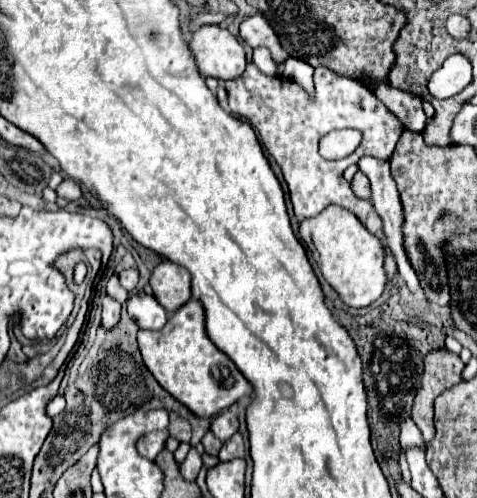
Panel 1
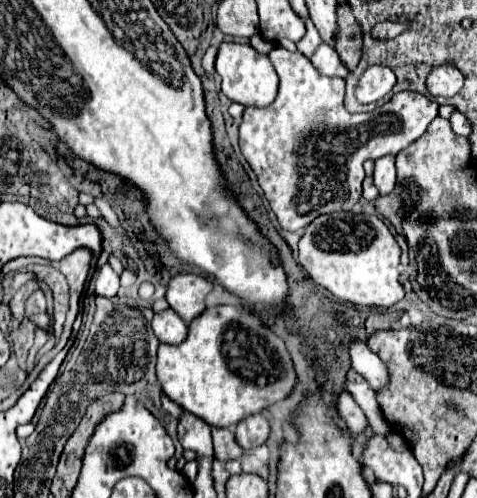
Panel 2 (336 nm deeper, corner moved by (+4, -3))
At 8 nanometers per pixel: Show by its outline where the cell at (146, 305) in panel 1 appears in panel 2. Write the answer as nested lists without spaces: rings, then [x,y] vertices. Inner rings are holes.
[[[173,309],[155,313],[151,325],[161,343],[181,343],[185,341],[187,329],[189,329],[189,323],[183,321]]]

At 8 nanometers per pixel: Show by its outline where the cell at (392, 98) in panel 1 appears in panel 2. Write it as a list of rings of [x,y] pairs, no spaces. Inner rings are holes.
[[[321,43],[317,47],[317,51],[311,57],[311,63],[315,65],[315,69],[321,75],[335,75],[335,77],[347,77],[349,75],[349,71],[345,69],[345,65],[337,57],[337,53],[333,53],[333,49],[325,43]]]

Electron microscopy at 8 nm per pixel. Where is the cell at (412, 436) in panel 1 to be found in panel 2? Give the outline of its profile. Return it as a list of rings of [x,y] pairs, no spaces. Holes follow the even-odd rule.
[[[353,341],[349,347],[349,357],[351,357],[351,367],[369,381],[373,391],[379,391],[383,385],[387,385],[389,373],[383,361],[373,351],[369,351],[365,341]]]

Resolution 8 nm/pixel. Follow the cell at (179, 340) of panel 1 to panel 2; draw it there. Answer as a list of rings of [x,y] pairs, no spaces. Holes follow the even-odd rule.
[[[219,305],[213,311],[207,309],[189,325],[189,335],[181,345],[159,345],[157,353],[157,379],[165,395],[179,407],[195,413],[211,427],[233,429],[239,421],[249,415],[265,411],[269,405],[289,397],[295,387],[297,375],[293,371],[293,361],[285,349],[285,341],[273,333],[255,313],[233,307]]]

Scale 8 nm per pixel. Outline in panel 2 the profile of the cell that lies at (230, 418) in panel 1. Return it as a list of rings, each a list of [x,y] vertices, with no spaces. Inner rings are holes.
[[[251,415],[235,427],[235,439],[243,449],[255,449],[257,445],[263,445],[269,433],[271,433],[271,427],[265,415]]]

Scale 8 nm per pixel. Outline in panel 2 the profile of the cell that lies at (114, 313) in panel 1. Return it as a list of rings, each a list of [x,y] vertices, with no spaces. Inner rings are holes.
[[[105,263],[97,273],[95,293],[103,295],[103,297],[115,297],[117,289],[119,289],[119,275],[111,269],[109,263]]]

